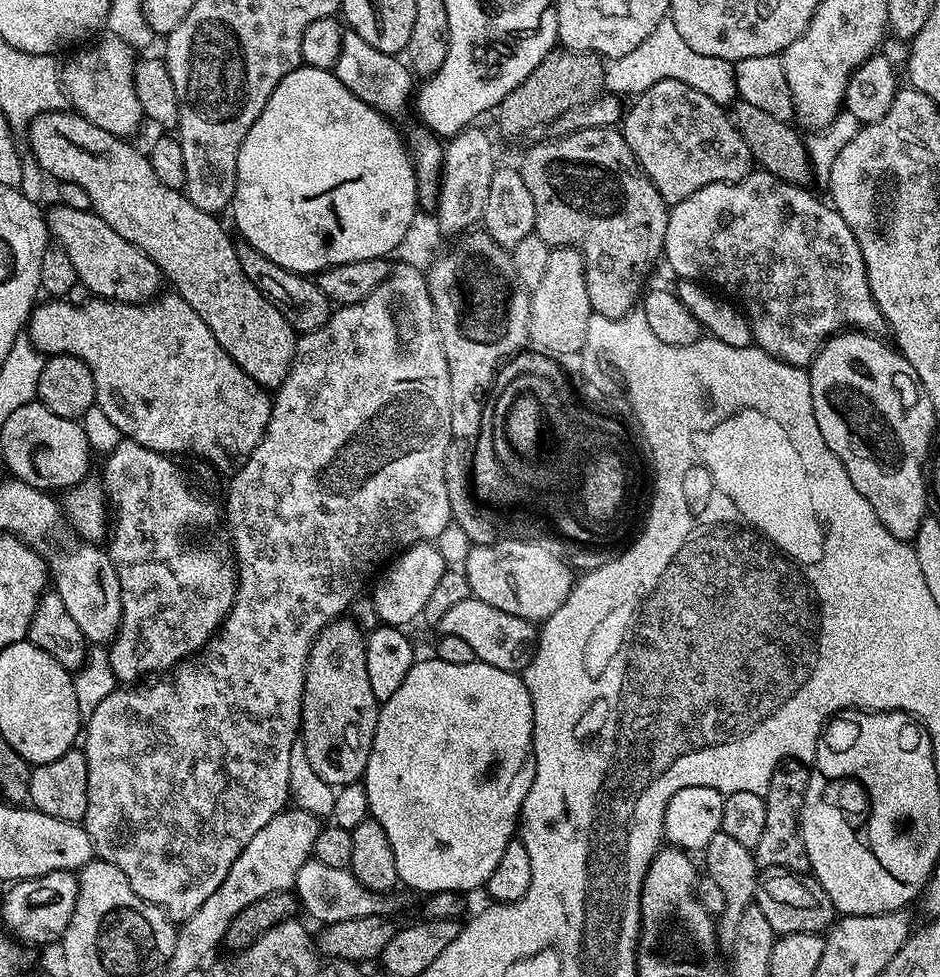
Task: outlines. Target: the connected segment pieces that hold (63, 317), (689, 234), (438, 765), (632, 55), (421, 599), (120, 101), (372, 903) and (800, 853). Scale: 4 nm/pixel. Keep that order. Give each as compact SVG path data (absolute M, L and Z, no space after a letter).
M157 295L147 304L123 304L99 298L71 304L65 298L48 298L45 304L37 303L28 315L26 339L45 357L77 356L90 366L96 387L95 407L121 432L123 439L165 454L189 452L201 456L220 472L235 473L248 461L254 446L258 446L272 413L272 400L218 346L210 326L190 310L181 296L164 295Z
M763 170L749 172L747 178L739 180L736 184L702 186L702 190L690 194L690 198L671 205L662 253L663 259L665 261L668 259L669 266L677 272L677 277L680 280L703 282L713 289L721 288L721 290L716 290L723 293L729 301L735 302L738 305L752 328L752 339L755 347L760 348L763 352L768 352L774 358L778 358L790 366L798 366L803 369L807 369L811 365L812 359L816 357L818 350L826 343L828 337L834 336L838 332L855 330L857 332L880 334L886 328L882 310L878 310L878 302L874 302L874 294L870 294L870 282L866 274L866 262L862 258L862 250L858 246L858 242L854 238L850 226L846 226L842 214L838 214L831 203L824 201L823 204L814 193L808 191L812 190L799 184L787 184L785 180L774 178Z
M435 658L417 659L410 674L398 686L398 691L390 694L388 700L380 704L378 722L374 730L372 753L366 762L366 770L362 783L366 790L366 798L370 798L370 816L377 820L386 830L386 838L390 838L390 850L394 850L394 866L398 866L398 881L408 888L417 888L423 894L433 892L459 892L468 894L471 888L483 889L487 885L490 874L502 859L508 844L513 843L518 832L520 808L524 804L526 794L530 794L530 786L534 782L534 746L532 745L532 699L528 687L517 673L498 670L489 664L474 663L466 666L453 666L450 662L442 662Z
M666 18L650 32L649 37L642 42L637 49L623 55L622 58L611 60L607 63L604 71L604 89L607 93L619 96L637 96L650 88L655 82L678 81L686 83L694 90L699 90L706 94L712 101L719 104L730 106L739 97L737 90L736 70L733 61L722 58L710 58L708 55L700 55L696 50L691 50L690 46L683 41L682 34L679 33L677 26L671 18Z
M432 542L411 544L383 569L384 577L377 582L376 589L372 592L372 604L376 607L377 621L380 624L408 626L415 616L417 619L423 613L430 594L434 594L434 586L443 581L442 574L446 571L444 556L436 547Z
M115 38L97 39L93 48L84 46L77 56L63 61L60 68L61 86L68 96L69 105L94 126L102 126L110 134L121 138L132 138L145 123L142 102L134 94L134 70L137 53L126 42Z
M310 859L300 868L296 875L294 891L301 907L321 925L334 922L352 921L354 918L381 916L392 913L396 904L389 895L374 892L362 886L354 878L351 869L329 867L322 862Z
M789 758L776 767L770 778L768 791L763 795L766 802L766 827L763 828L762 838L754 850L756 863L761 869L797 874L808 874L812 871L800 833L800 811L806 794L809 771L809 765Z

